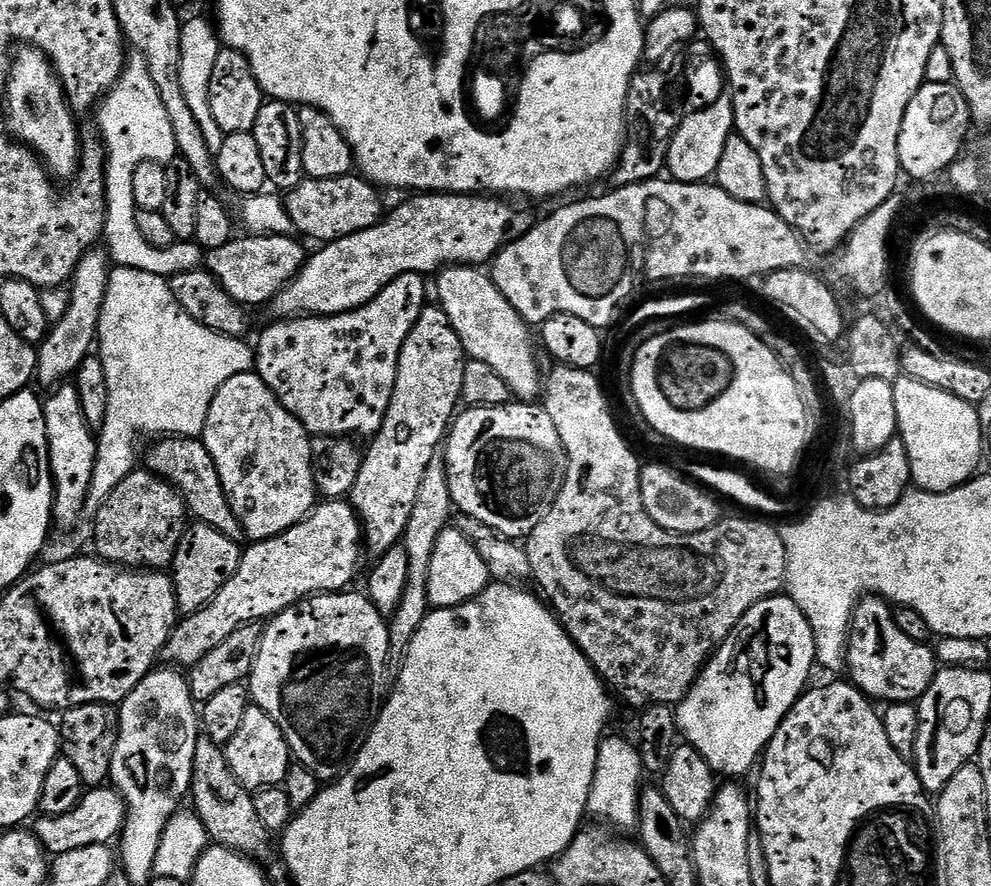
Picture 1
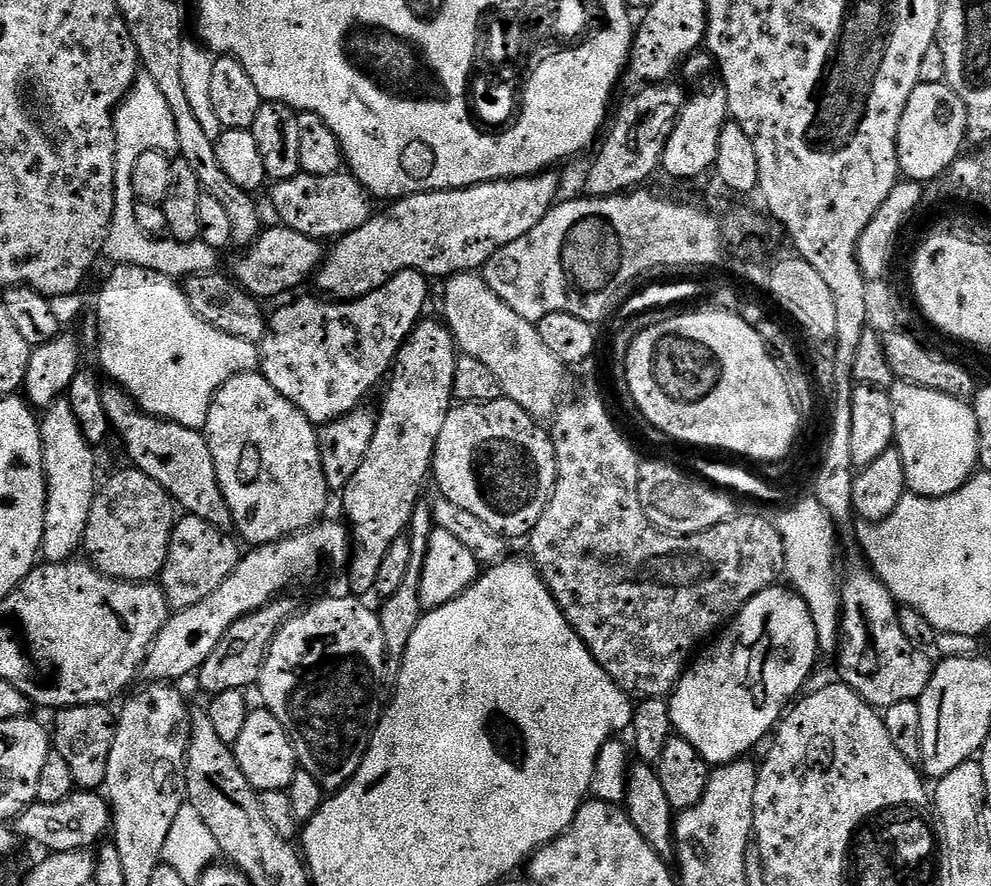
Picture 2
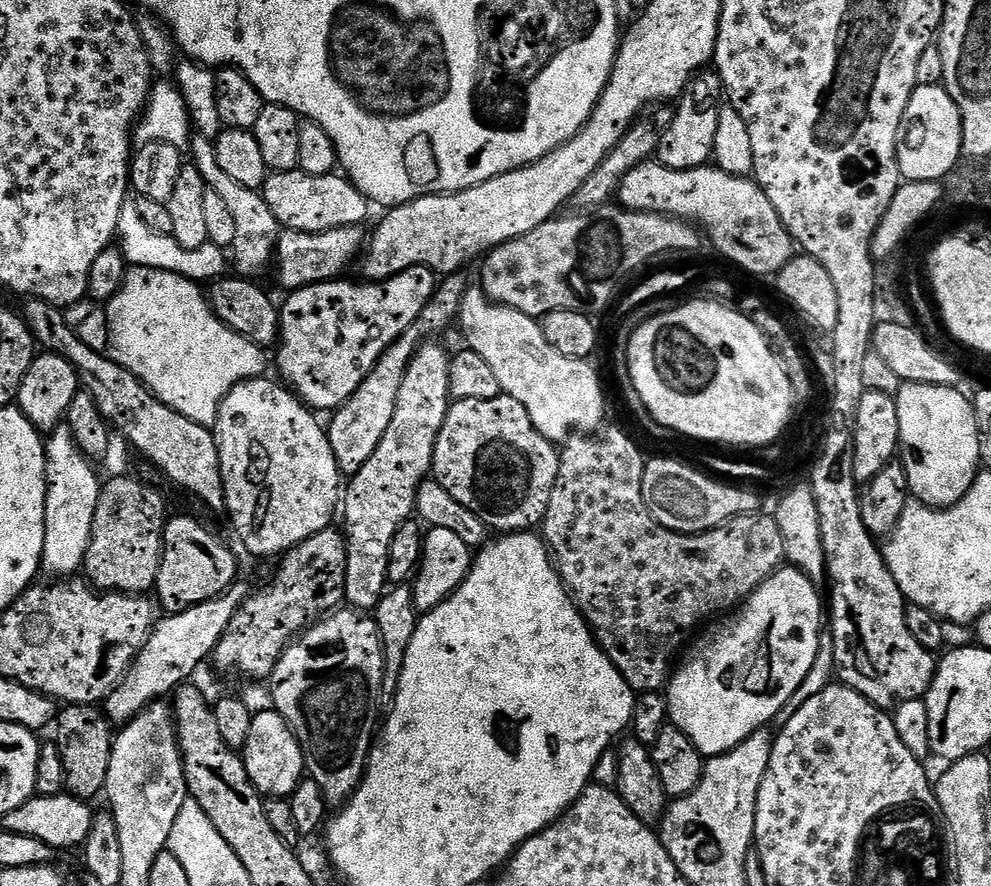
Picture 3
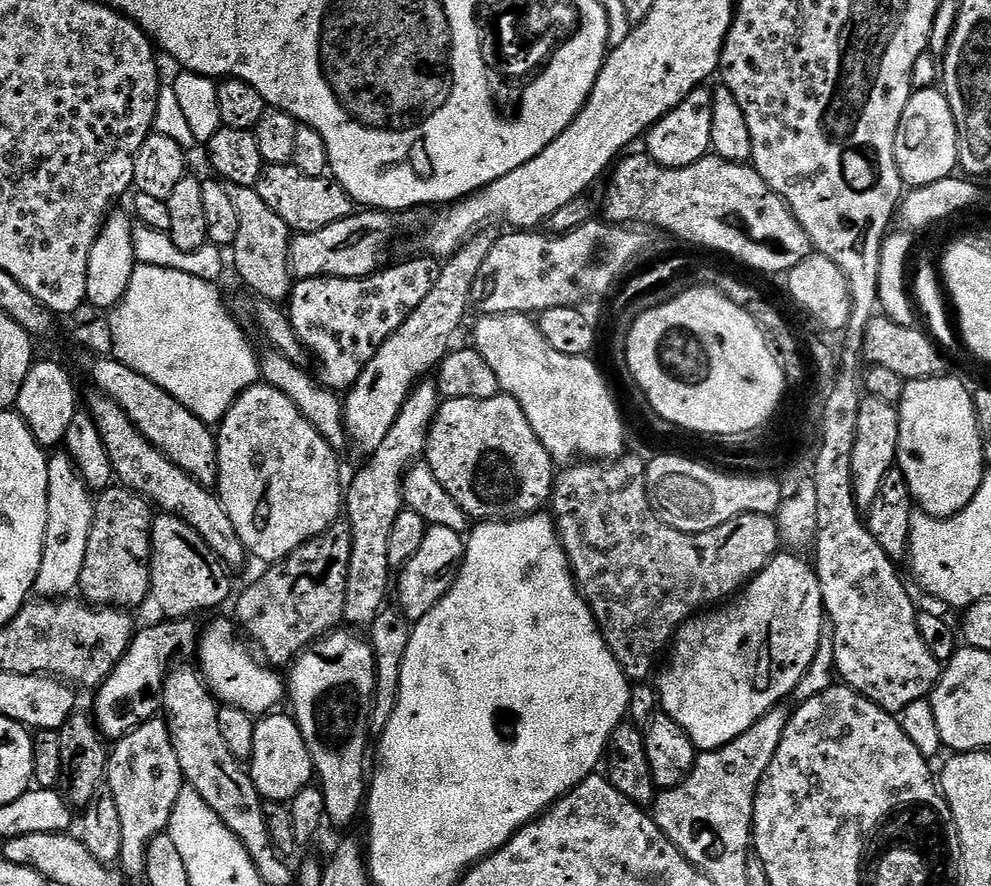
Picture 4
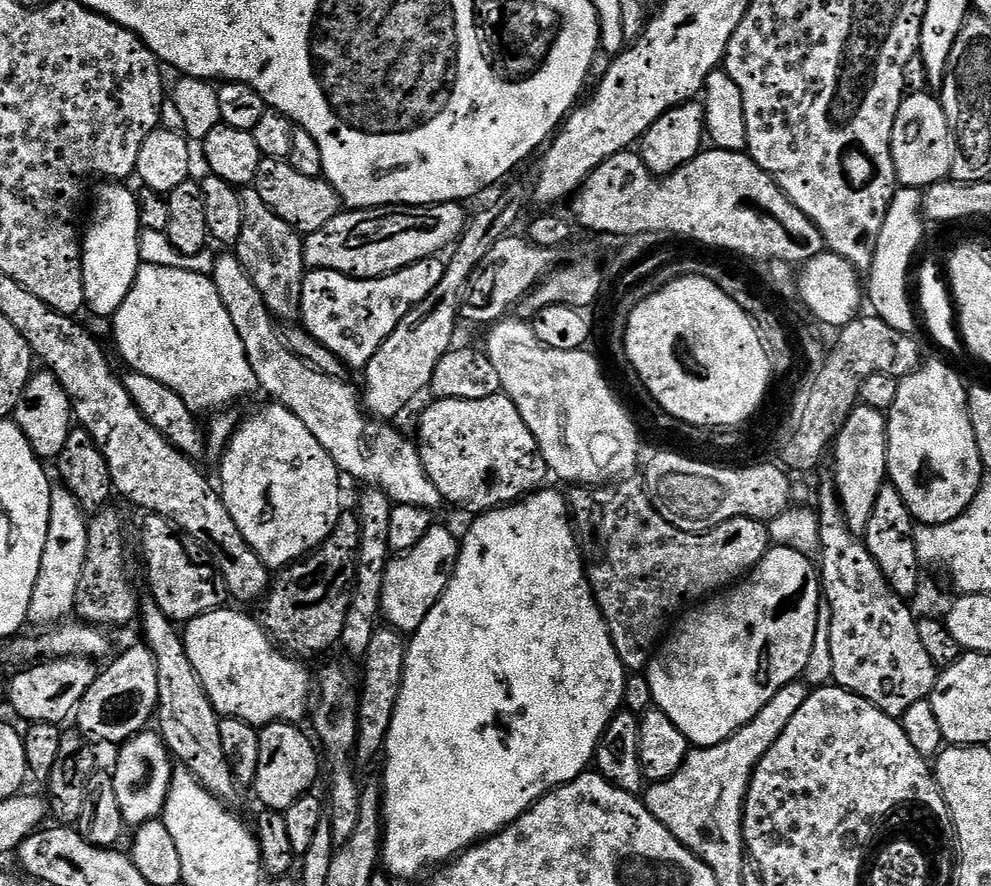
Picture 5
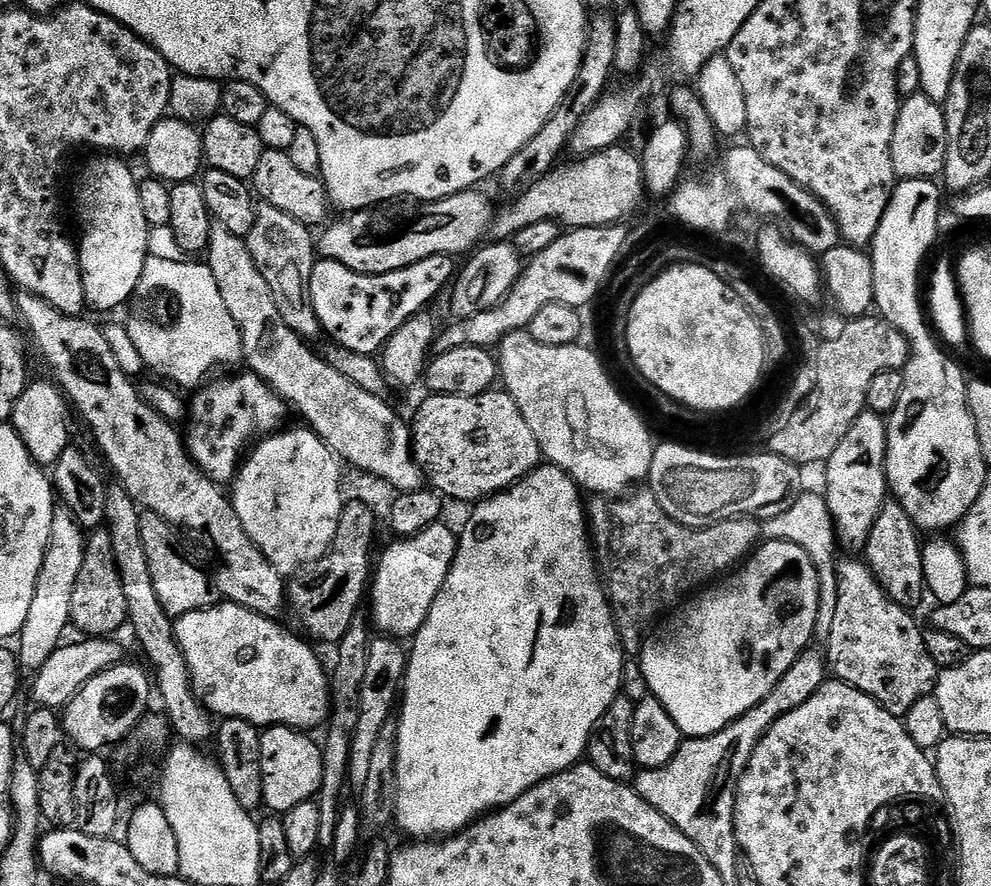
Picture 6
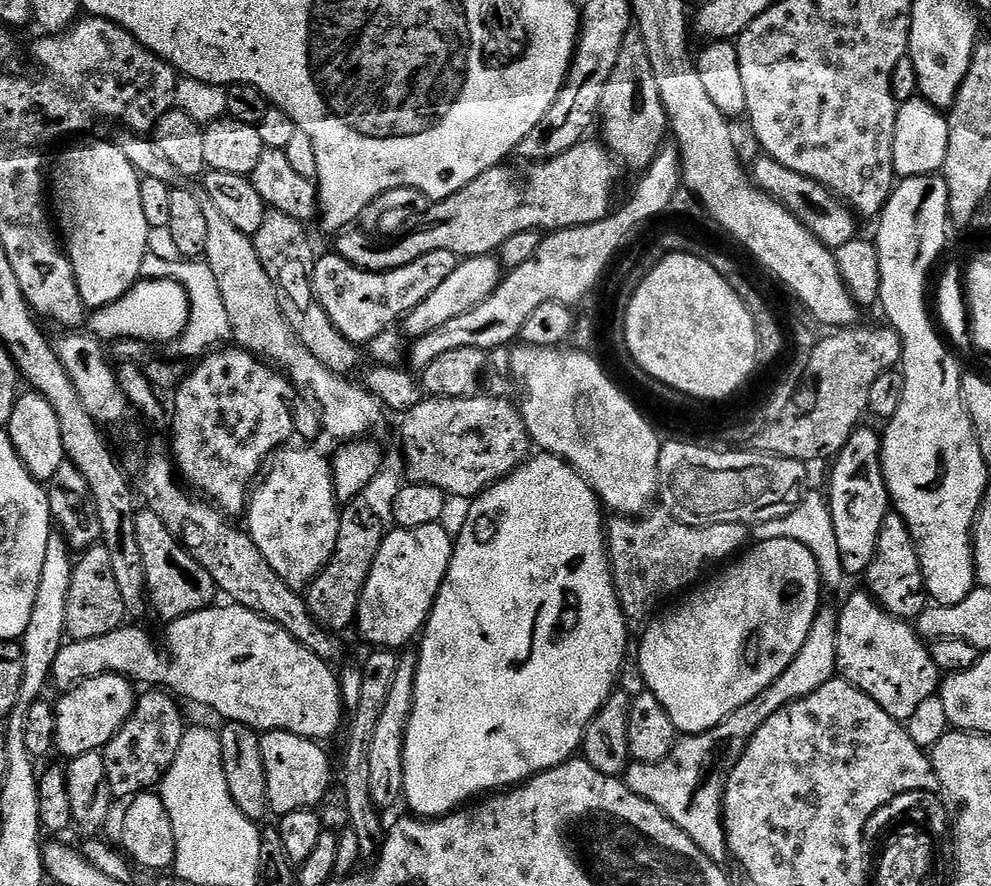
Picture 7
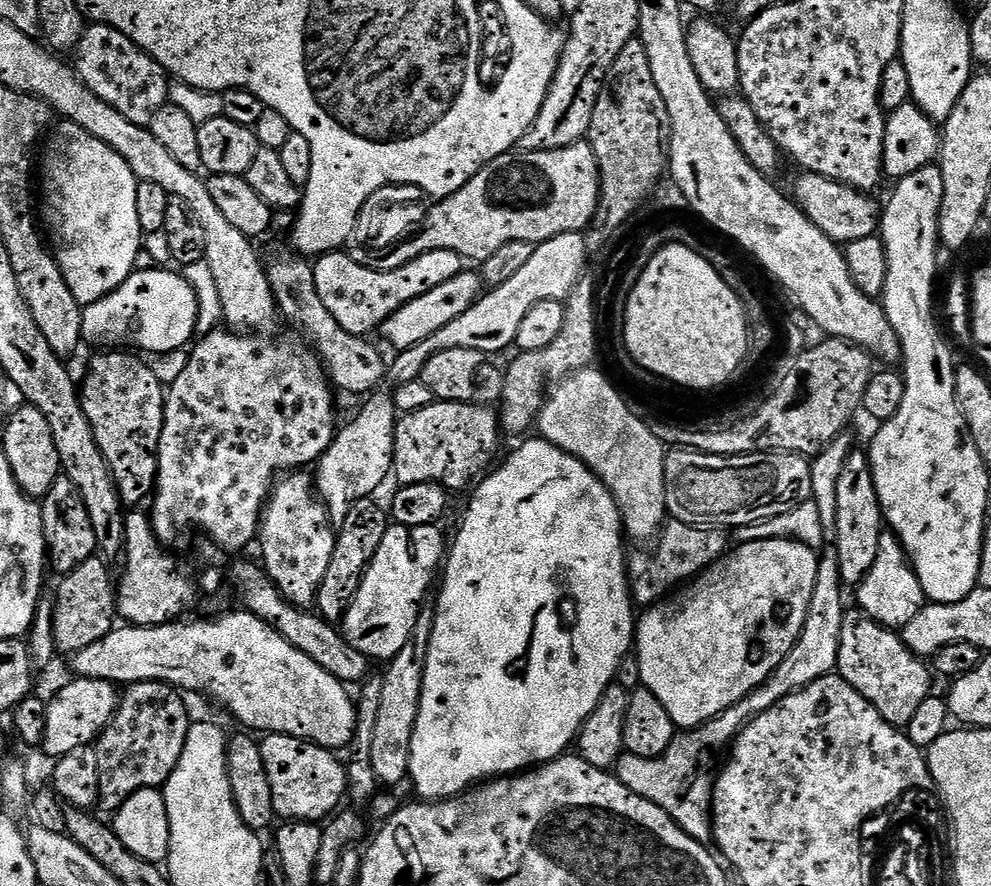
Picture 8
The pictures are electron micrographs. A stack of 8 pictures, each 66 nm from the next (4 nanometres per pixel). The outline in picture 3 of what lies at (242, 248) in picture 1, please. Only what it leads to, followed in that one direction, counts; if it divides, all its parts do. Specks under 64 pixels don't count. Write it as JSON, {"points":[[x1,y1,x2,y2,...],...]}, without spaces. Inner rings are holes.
{"points":[[363,227,335,228,325,232,290,232,281,231,280,241,276,244,274,253,274,269,276,268,276,280,288,292,297,292,311,284,325,284,327,280,335,280,361,255,366,244,366,232]]}

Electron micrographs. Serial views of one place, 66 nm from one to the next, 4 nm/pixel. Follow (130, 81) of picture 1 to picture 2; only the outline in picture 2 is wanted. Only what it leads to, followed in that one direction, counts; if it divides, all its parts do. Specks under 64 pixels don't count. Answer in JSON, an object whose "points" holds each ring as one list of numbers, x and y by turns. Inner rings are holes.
{"points":[[141,74,136,78,136,84,129,92,128,97,116,109,116,193,114,194,114,214,108,237,104,243,103,255,109,256,113,265,142,266,142,270,154,270,158,274,166,274,173,278,187,278,201,276,217,271,217,249,206,246,200,239,193,244,178,244,171,238,157,238,148,236,138,226,136,205,132,179,134,165,142,154,151,152,179,153,178,130,174,122,174,114,170,112,170,105,154,86,154,78]]}

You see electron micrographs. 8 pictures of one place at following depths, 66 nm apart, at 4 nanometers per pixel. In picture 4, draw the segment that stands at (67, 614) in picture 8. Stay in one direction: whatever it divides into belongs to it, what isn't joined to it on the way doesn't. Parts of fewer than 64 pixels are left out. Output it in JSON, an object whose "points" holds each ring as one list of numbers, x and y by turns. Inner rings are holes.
{"points":[[123,486,107,488,95,497,94,503,94,522,86,542,79,595,92,606,133,610,149,599,152,590,153,505,145,496]]}

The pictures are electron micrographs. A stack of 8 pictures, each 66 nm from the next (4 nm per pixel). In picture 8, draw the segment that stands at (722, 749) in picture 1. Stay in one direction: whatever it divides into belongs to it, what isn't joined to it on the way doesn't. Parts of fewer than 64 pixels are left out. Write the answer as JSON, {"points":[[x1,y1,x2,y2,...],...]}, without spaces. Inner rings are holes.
{"points":[[791,538,755,540,740,544,737,549,733,556,725,555,705,568,690,586,681,587,663,602,651,605,636,625,634,654,642,666,640,683,666,706,666,714,680,730,699,728,746,698,750,690,762,686,796,645,810,610,818,563,813,549]]}

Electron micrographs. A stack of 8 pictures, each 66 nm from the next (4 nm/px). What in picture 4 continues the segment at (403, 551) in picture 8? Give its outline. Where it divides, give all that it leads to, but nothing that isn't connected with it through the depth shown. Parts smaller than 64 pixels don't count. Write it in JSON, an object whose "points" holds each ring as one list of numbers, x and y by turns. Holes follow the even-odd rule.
{"points":[[431,525,429,527,418,554,414,554,414,558,410,558,410,562,398,572,401,604,399,607,409,621,421,620,451,590,456,574,464,563,465,551,466,540,461,533,444,526]]}

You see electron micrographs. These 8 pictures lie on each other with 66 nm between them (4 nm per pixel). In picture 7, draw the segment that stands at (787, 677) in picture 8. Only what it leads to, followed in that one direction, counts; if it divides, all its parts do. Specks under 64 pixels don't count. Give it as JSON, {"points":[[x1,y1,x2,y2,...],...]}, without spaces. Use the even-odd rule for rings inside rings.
{"points":[[828,606,821,607,810,626,810,634,806,638,802,650,798,650,798,654,794,654,794,662,790,662,790,666,786,666,786,670,782,670,782,674,778,674,778,678,774,678,774,682,770,682,770,686,766,686,766,690,762,690,762,694,758,694,758,698,746,702,746,706,742,706,734,714,730,714,730,718,726,718,721,724,710,730,699,732,693,736,681,735,677,739,676,745,670,750,670,754,666,754,666,758,662,758,662,762,629,763,628,771,622,777,631,792,646,798,646,802,658,806,658,810,662,810,662,814,666,814,666,818,673,820,698,845,702,854,706,854,706,858,710,858,715,864,724,866,727,865,727,860,730,860,728,835,724,829,724,791,728,785,730,774,742,758,746,746,755,738,762,722,766,722,766,718,770,718,770,714,778,714,778,710,782,710,788,704,793,704,795,700,801,700,814,694,814,690,818,690,818,686,826,686,826,682,837,679,837,615,835,607,833,609]]}

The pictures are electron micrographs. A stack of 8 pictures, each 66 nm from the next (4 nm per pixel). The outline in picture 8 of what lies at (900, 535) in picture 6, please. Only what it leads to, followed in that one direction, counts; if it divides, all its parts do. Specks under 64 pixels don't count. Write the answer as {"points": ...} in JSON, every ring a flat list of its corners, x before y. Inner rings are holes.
{"points":[[885,530,878,538,878,558,874,558,870,574,866,574,861,584,855,585,854,592,857,602,860,603,857,604,859,611,868,613,873,620,893,630,902,630,906,622,911,622,926,603,922,582,912,568,908,551,891,530]]}

